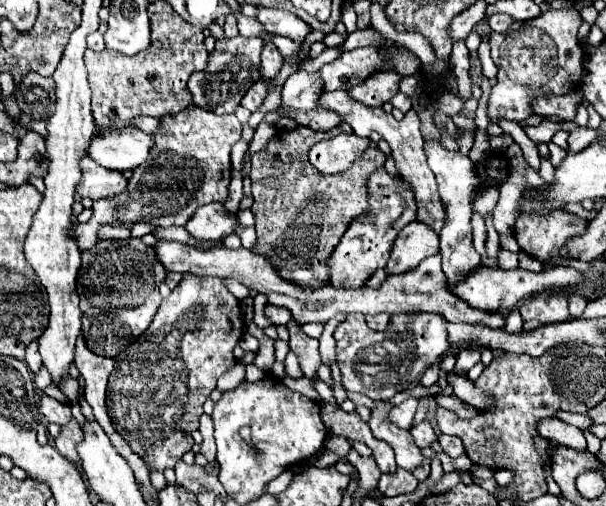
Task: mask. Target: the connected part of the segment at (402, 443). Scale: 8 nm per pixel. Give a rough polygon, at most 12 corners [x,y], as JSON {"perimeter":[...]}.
{"perimeter":[[379,401],[369,427],[393,447],[397,465],[413,471],[425,457],[409,431],[385,419],[389,409]]}

